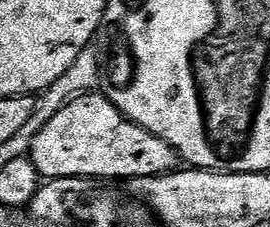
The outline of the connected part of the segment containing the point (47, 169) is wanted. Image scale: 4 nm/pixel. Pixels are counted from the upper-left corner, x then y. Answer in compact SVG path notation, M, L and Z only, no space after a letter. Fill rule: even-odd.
M92 92L65 104L31 145L29 155L37 172L47 180L72 180L71 178L156 178L159 174L170 174L177 166L177 152L156 134L150 134L135 122L129 122L123 113L101 92Z

